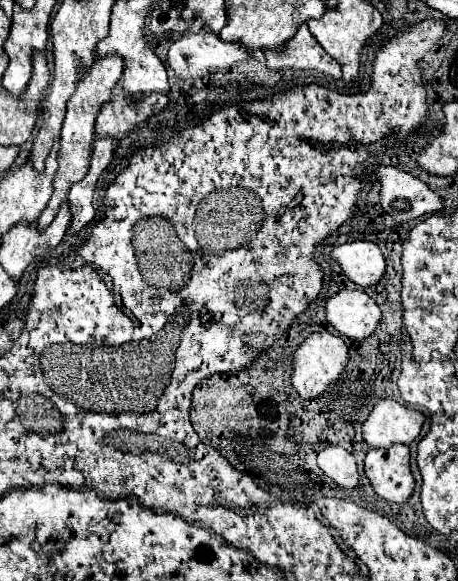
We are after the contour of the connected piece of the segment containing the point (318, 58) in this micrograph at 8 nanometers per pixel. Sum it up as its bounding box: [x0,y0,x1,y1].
[263,23,341,79]

